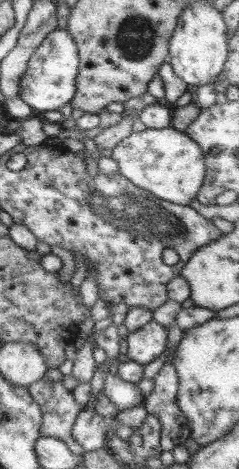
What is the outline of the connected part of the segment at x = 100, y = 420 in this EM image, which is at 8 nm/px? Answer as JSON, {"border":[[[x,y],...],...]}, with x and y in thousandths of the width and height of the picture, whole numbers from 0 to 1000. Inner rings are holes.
{"border":[[[351,870],[310,904],[305,934],[356,964],[393,964],[444,955],[452,921],[452,891],[385,872]]]}

